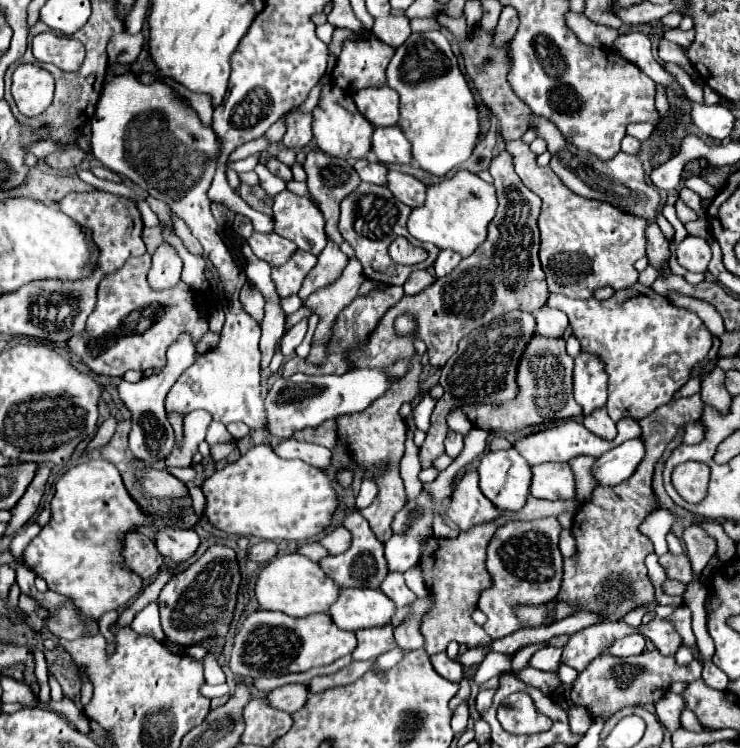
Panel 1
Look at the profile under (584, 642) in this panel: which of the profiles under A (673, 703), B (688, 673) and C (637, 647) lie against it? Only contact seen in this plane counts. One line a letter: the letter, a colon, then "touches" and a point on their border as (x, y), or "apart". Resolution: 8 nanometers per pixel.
A: apart
B: touches (593, 660)
C: touches (621, 638)

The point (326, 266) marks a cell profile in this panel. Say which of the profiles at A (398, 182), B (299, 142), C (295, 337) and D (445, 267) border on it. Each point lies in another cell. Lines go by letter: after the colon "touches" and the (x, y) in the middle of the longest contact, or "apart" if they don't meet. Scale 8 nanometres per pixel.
A: apart
B: apart
C: apart
D: apart

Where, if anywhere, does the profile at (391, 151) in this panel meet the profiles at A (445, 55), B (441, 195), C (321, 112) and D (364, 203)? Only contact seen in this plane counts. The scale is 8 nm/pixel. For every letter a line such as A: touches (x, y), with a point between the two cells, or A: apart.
A: touches (409, 141)
B: apart
C: touches (371, 141)
D: apart

